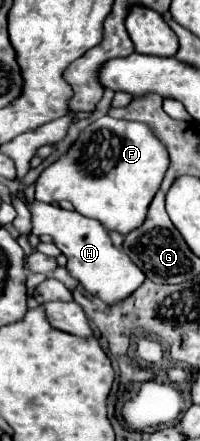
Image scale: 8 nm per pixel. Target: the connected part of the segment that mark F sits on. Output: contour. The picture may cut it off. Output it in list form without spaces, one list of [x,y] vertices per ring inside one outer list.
[[[103,116],[103,118],[97,118],[91,126],[87,126],[79,134],[77,142],[69,148],[69,152],[63,154],[53,166],[49,166],[39,176],[35,184],[35,198],[47,204],[69,200],[79,214],[99,220],[107,230],[125,234],[137,228],[141,220],[145,220],[145,212],[155,192],[159,190],[167,168],[169,168],[169,152],[165,144],[157,136],[153,136],[153,130],[147,124],[125,122],[125,120],[117,120],[111,116]]]

